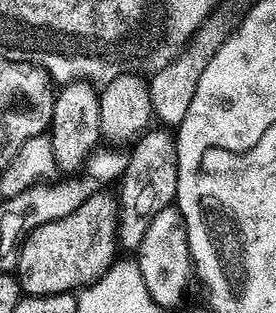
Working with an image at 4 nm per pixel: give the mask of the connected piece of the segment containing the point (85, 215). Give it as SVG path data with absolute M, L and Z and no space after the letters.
M95 192L68 216L52 220L30 231L21 239L17 251L19 286L30 296L69 294L94 282L105 270L114 265L120 250L118 241L119 199L114 194Z

